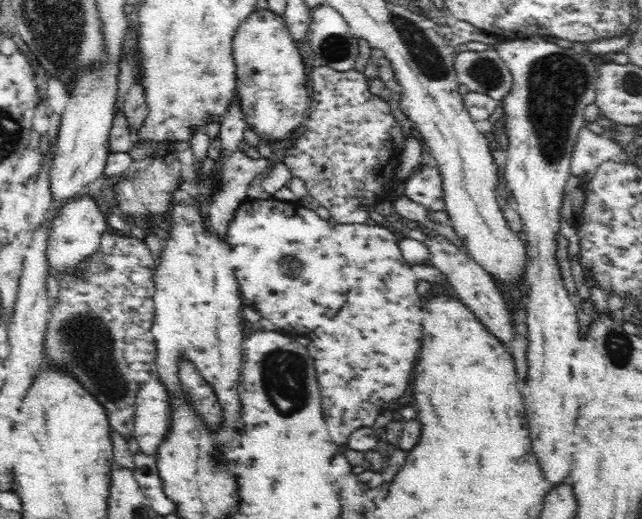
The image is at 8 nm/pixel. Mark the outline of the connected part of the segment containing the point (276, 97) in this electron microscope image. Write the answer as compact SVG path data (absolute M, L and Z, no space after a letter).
M268 9L255 10L234 31L231 38L231 56L235 66L235 95L240 99L244 121L266 140L284 140L302 125L308 106L306 91L306 68L283 17Z

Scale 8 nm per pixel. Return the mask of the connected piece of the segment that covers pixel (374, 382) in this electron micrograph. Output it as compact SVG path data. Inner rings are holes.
M272 195L266 199L246 197L245 201L235 210L234 219L227 226L229 247L232 248L233 264L235 265L234 276L238 281L239 290L241 290L244 298L245 306L256 308L266 320L270 320L272 324L276 324L276 328L282 328L282 332L291 335L307 335L310 342L307 344L308 356L314 359L316 369L317 383L320 389L320 405L325 423L330 430L330 436L339 445L346 446L348 437L356 429L371 427L376 420L377 414L384 409L384 404L388 404L390 400L396 400L400 396L404 396L408 392L408 384L410 384L410 370L414 370L414 354L418 354L418 340L410 340L414 338L414 332L418 332L418 314L422 314L422 294L416 291L416 275L410 269L410 264L400 252L398 239L394 237L391 231L382 227L380 224L370 226L366 223L333 223L332 221L322 220L315 211L307 209L306 206L300 204L299 200L288 201L283 200L279 195ZM345 401L348 402L348 414L330 414L338 409L345 409Z

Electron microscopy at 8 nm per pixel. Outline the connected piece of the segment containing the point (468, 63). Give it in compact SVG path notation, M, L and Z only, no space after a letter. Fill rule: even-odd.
M460 48L453 65L460 84L496 101L506 98L513 86L513 74L492 48L482 52Z

